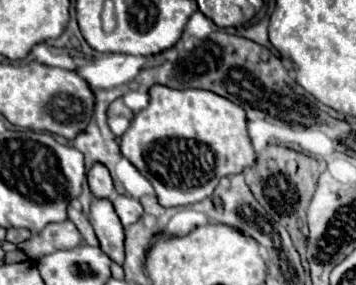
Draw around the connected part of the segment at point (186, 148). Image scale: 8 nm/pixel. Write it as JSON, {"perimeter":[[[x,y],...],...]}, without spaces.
{"perimeter":[[[159,84],[153,86],[149,90],[149,106],[135,114],[129,130],[123,134],[119,144],[123,156],[129,158],[129,162],[135,164],[145,178],[149,178],[163,206],[185,206],[201,202],[203,198],[213,194],[215,186],[223,176],[241,174],[247,166],[253,166],[257,160],[251,138],[247,134],[245,110],[241,110],[241,106],[229,102],[219,94],[196,88],[175,90]]]}

